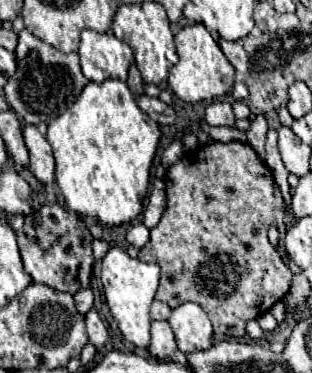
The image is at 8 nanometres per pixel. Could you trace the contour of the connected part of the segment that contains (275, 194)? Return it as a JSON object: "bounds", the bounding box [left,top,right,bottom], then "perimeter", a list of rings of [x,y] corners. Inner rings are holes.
{"bounds":[140,143,294,337],"perimeter":[[[206,143],[182,155],[166,171],[166,209],[160,223],[150,229],[150,241],[140,249],[140,261],[154,261],[160,265],[160,287],[156,299],[168,307],[182,303],[198,303],[212,321],[214,333],[228,337],[244,337],[244,327],[250,319],[270,311],[276,301],[282,301],[290,289],[292,273],[278,251],[268,241],[268,227],[276,225],[286,231],[286,223],[294,223],[294,213],[284,203],[278,183],[268,165],[256,155],[248,143]]]}

